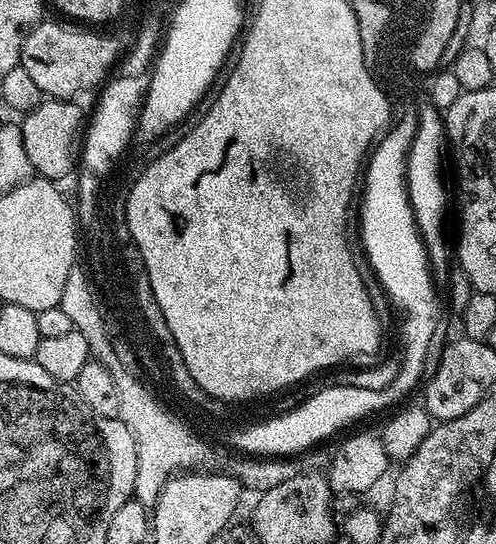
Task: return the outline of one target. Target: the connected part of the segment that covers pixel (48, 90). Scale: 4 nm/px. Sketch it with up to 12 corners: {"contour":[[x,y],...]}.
{"contour":[[68,20],[29,30],[19,66],[41,95],[95,91],[119,40]]}

